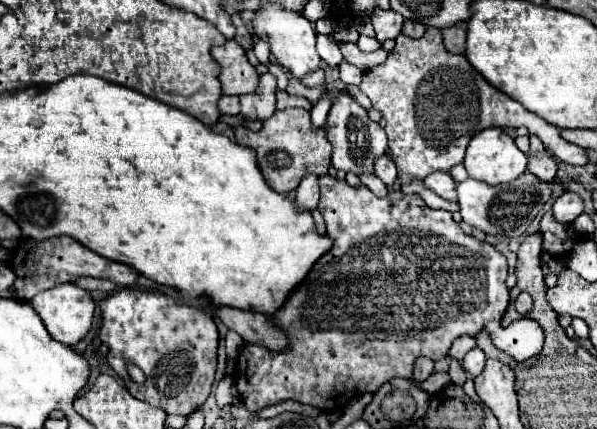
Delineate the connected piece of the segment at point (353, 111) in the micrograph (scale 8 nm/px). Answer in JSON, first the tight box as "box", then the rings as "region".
{"box":[326,93,388,173],"region":[[[340,93],[334,99],[334,105],[328,113],[326,119],[326,129],[328,129],[328,139],[332,143],[332,167],[336,171],[344,173],[374,173],[374,161],[382,155],[386,155],[388,149],[388,135],[384,127],[376,121],[372,121],[366,113],[364,107],[360,107],[348,93]]]}

